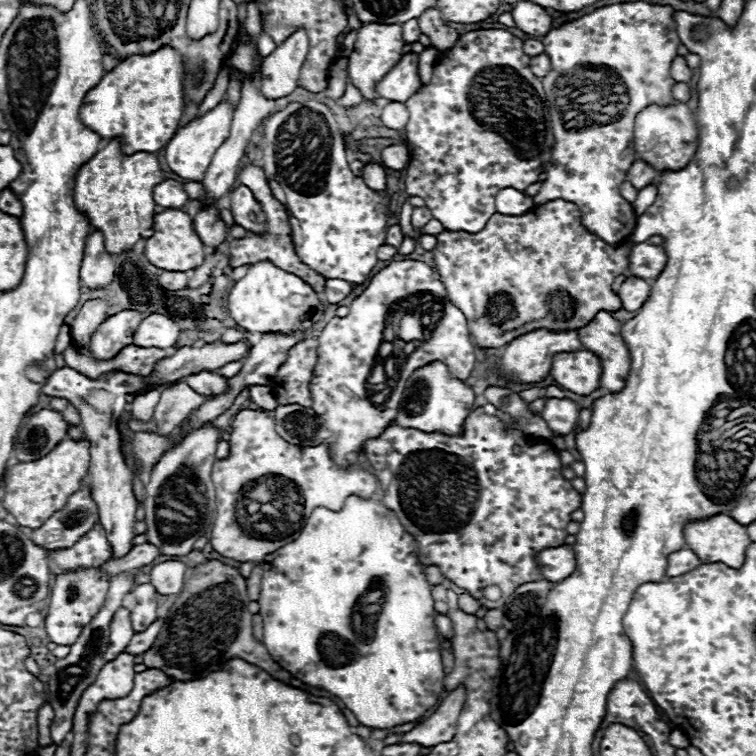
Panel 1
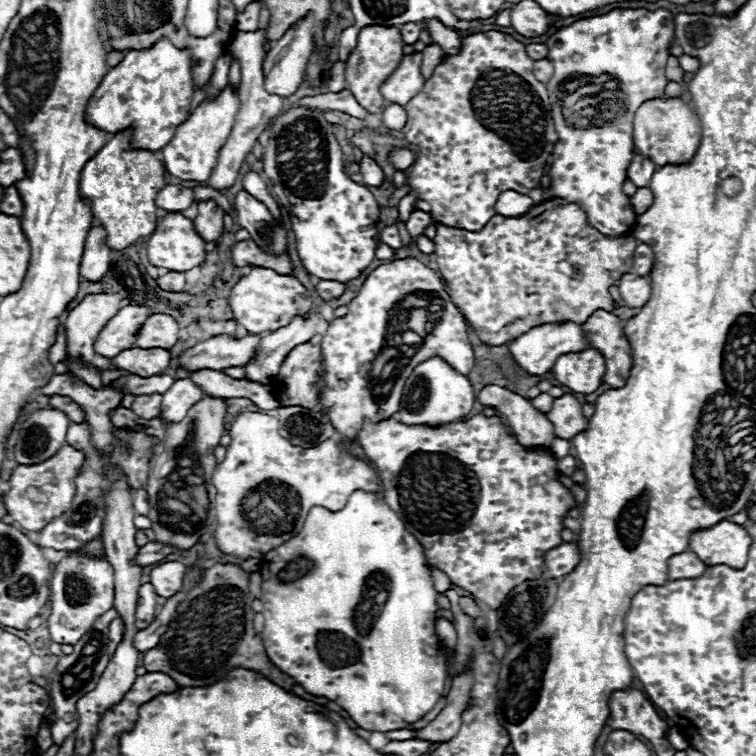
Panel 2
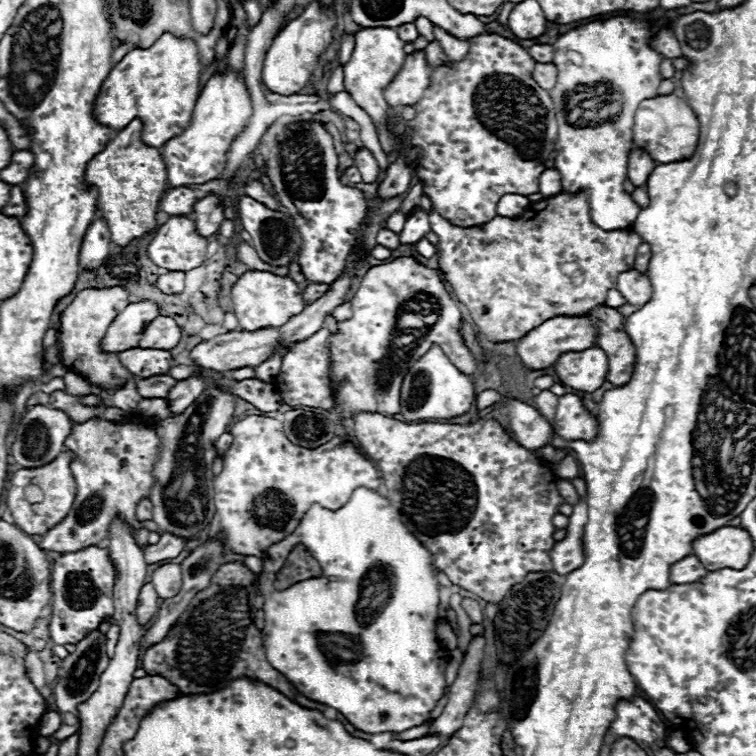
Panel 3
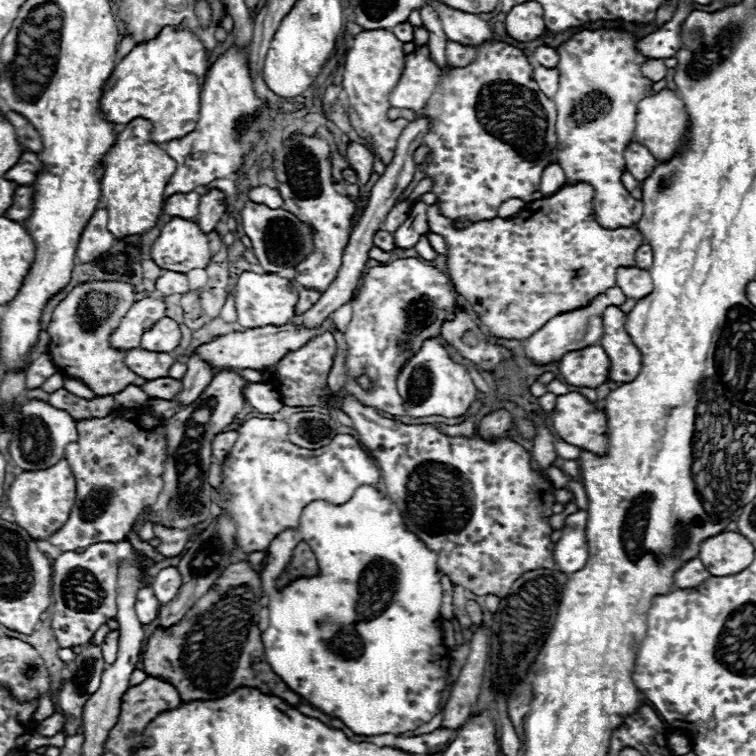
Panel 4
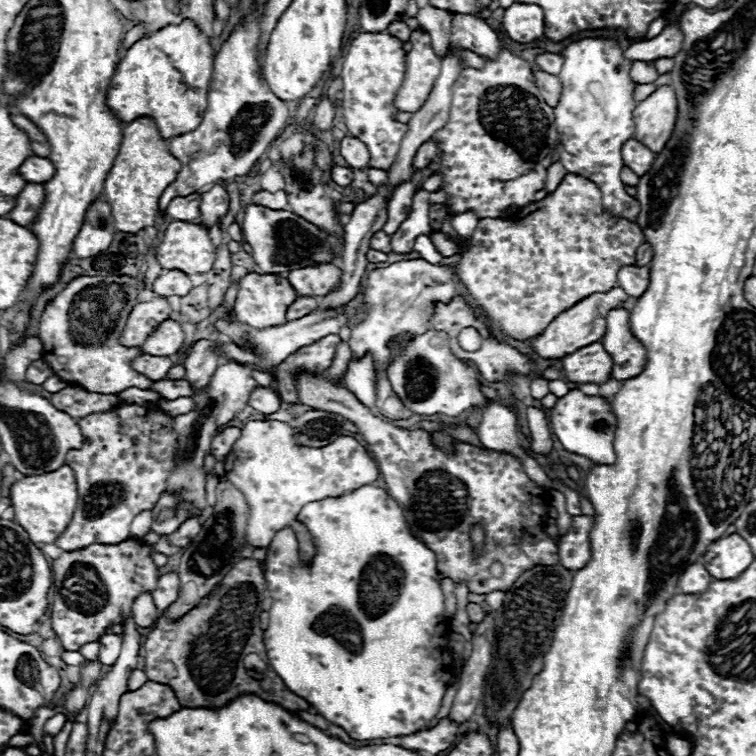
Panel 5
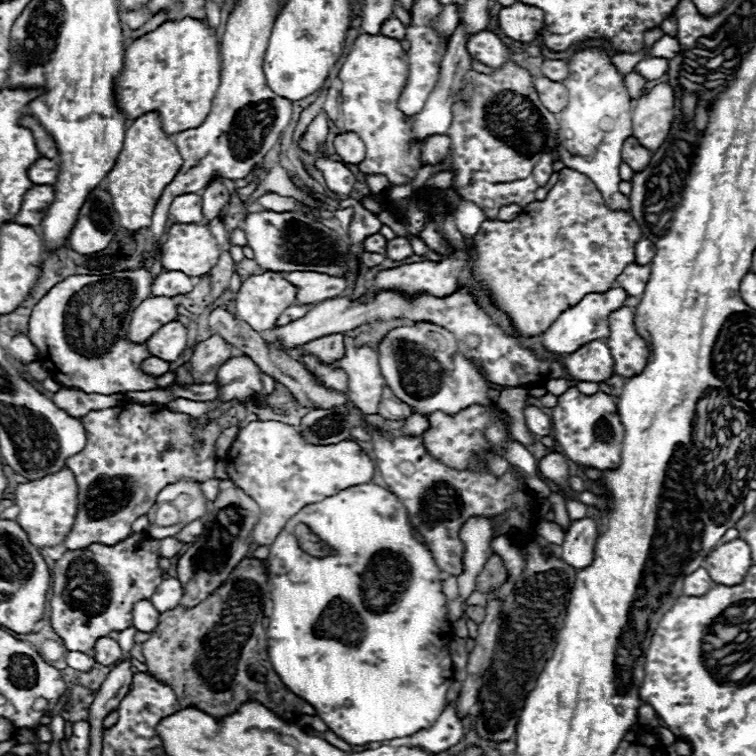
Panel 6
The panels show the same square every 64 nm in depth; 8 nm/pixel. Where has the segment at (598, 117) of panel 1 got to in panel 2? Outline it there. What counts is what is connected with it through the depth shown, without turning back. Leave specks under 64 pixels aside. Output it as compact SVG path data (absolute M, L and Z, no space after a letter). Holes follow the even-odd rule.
M646 8L636 10L612 10L602 16L592 16L578 20L562 30L558 30L546 44L550 48L550 60L554 62L554 76L546 84L552 102L552 118L556 120L558 142L554 148L552 162L552 190L544 194L546 198L566 198L568 202L580 202L586 210L588 224L602 234L620 236L634 228L636 212L630 198L622 192L626 180L626 170L634 158L632 142L632 120L638 106L646 100L666 98L664 86L668 78L664 76L664 66L668 60L668 42L674 40L674 14L664 8L654 12Z

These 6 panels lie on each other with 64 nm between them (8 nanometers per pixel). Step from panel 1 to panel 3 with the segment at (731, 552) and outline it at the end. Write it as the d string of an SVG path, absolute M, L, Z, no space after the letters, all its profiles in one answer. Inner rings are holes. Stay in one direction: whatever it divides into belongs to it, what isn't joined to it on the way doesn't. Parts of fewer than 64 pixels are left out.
M724 526L708 536L700 536L700 540L694 540L694 554L710 572L722 568L742 570L746 568L752 552L754 542L742 528Z

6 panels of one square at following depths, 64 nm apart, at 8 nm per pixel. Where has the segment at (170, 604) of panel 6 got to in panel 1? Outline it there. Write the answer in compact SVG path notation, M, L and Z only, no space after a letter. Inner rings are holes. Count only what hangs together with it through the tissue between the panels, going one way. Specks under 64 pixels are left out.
M168 560L152 568L150 582L158 594L174 596L174 594L180 594L184 586L184 574L186 574L186 564L178 560Z

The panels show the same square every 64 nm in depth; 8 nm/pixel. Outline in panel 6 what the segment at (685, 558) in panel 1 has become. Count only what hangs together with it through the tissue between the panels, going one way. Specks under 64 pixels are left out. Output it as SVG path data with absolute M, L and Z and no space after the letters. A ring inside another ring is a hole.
M698 568L696 572L692 572L692 576L684 578L684 596L692 596L692 598L706 596L712 586L714 580L708 576L708 572L704 568Z

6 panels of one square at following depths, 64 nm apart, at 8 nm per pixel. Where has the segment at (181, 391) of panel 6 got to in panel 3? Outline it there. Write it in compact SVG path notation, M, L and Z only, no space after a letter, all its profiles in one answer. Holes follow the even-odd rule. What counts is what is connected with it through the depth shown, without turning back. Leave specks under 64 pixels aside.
M152 376L152 380L138 380L138 392L144 398L166 398L176 386L172 376Z

